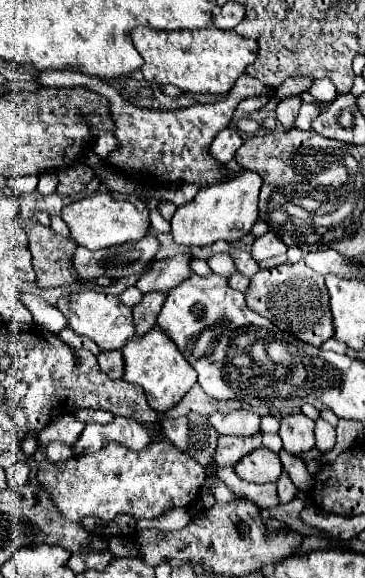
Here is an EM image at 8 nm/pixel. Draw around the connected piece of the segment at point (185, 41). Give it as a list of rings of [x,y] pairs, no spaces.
[[[135,27],[131,33],[135,49],[145,59],[141,73],[147,83],[169,83],[181,91],[227,95],[235,81],[245,73],[245,67],[255,61],[259,43],[245,39],[235,31],[221,31],[215,27],[195,31],[157,31],[149,27]]]

